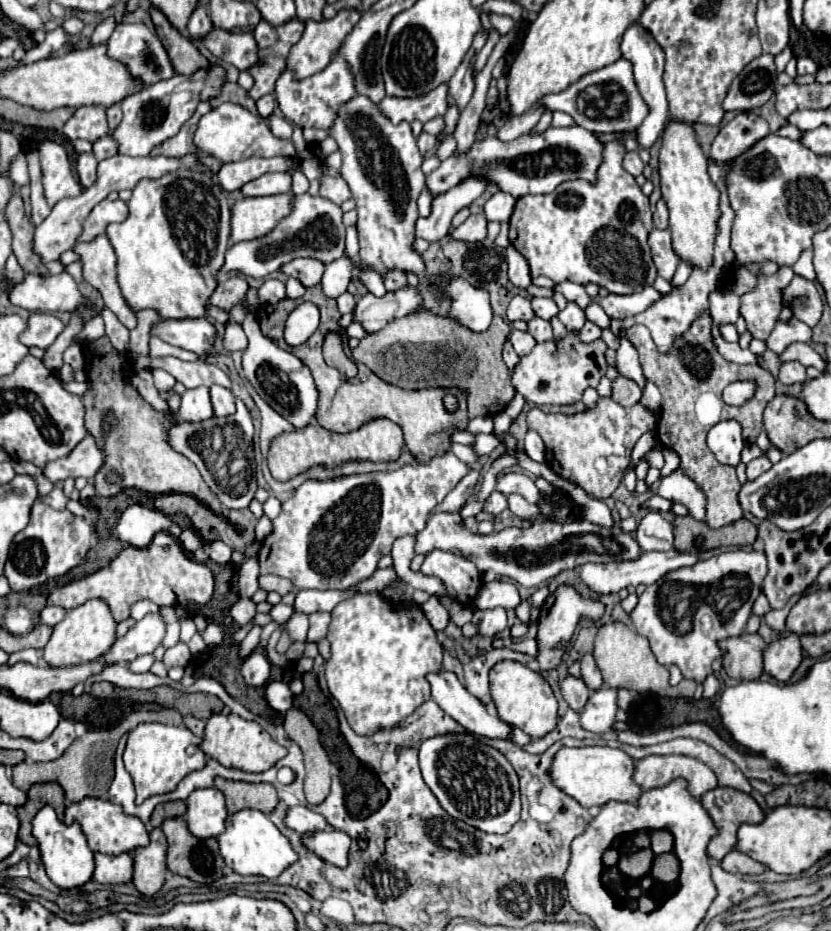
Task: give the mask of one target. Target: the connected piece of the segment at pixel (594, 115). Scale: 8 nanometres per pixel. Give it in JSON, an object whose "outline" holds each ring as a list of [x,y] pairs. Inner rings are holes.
{"outline":[[[619,58],[613,64],[607,64],[599,70],[593,70],[573,82],[567,90],[557,94],[543,96],[529,112],[537,108],[547,108],[551,112],[561,110],[569,114],[577,126],[591,130],[591,132],[631,132],[635,130],[643,118],[647,116],[647,104],[643,102],[635,80],[633,80],[633,66],[629,60]]]}

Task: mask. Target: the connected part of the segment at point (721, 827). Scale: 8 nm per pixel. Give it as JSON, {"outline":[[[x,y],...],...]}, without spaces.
{"outline":[[[715,788],[701,798],[703,808],[713,818],[719,834],[711,838],[707,854],[723,860],[737,846],[737,830],[741,824],[761,824],[765,820],[759,804],[745,792],[735,788]]]}

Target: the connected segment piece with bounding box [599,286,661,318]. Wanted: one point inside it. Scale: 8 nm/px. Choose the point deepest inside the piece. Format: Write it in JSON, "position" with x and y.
{"position":[615,306]}

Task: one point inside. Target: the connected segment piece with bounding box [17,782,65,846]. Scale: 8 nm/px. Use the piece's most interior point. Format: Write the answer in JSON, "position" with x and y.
{"position":[51,794]}

